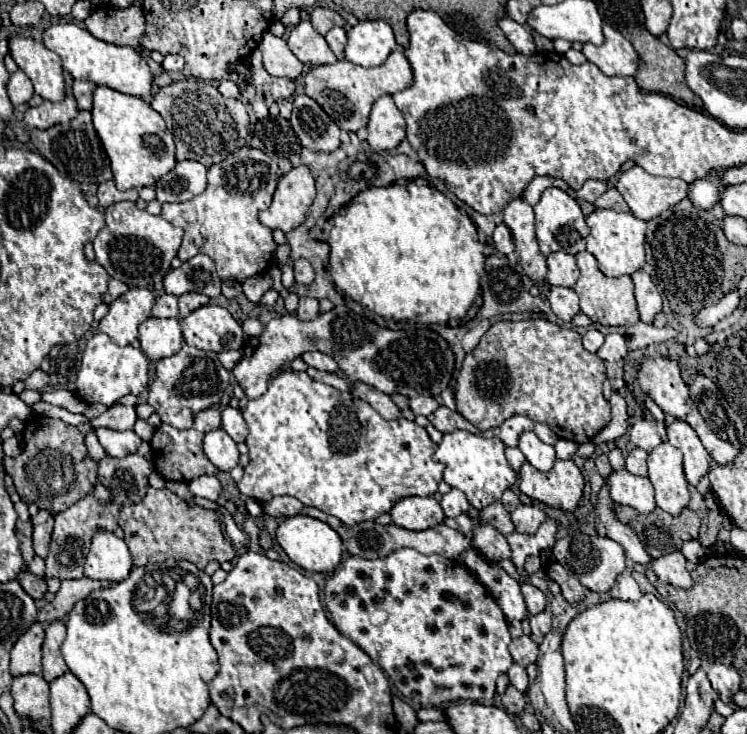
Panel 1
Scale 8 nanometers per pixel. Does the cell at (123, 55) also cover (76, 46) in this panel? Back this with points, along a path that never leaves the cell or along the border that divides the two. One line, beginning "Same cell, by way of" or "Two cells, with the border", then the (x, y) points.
Same cell, by way of (94, 45)

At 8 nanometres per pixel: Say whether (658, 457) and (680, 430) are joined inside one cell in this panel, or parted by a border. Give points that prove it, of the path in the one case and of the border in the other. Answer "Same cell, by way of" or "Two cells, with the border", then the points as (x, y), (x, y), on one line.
Two cells, with the border (668, 441), (669, 444), (676, 446), (682, 452), (684, 473), (686, 479), (688, 480), (688, 485)

